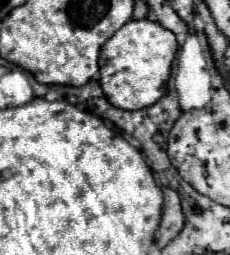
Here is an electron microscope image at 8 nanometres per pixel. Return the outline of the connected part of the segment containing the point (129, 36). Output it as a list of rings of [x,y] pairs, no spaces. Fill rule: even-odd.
[[[150,19],[128,21],[120,27],[100,51],[100,85],[106,99],[120,109],[144,109],[166,95],[172,61],[178,53],[176,35]]]

